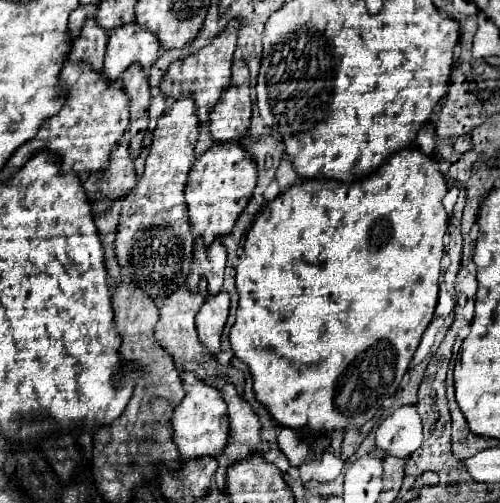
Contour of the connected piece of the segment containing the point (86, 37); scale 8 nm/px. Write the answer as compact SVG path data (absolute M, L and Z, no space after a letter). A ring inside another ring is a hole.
M89 18L73 42L69 62L91 62L95 70L101 70L107 42L109 42L109 32L101 30L95 18Z

